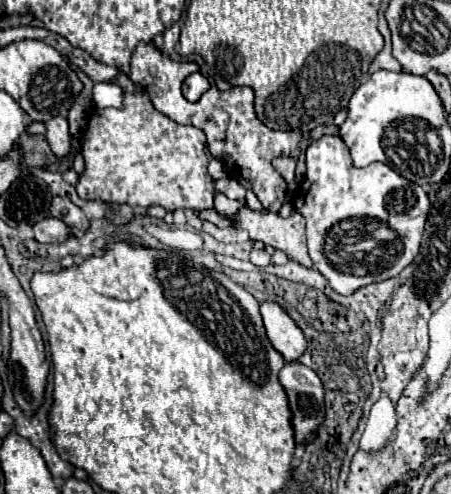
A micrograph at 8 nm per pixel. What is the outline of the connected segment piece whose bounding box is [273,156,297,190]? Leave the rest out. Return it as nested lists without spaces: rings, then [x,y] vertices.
[[[291,156],[273,158],[273,166],[275,166],[275,168],[281,172],[281,176],[287,180],[287,184],[289,184],[289,190],[295,190],[295,178],[293,178],[295,164],[297,164],[297,160],[295,160],[295,158],[291,158]]]

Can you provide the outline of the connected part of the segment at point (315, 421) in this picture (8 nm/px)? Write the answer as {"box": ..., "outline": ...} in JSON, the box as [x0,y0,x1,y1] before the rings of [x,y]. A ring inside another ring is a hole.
{"box":[279,362,325,446],"outline":[[[289,362],[283,366],[283,370],[279,372],[279,382],[285,388],[285,394],[289,398],[289,408],[291,408],[291,426],[295,432],[295,444],[297,446],[307,446],[309,442],[313,442],[319,434],[319,428],[325,420],[325,390],[323,390],[323,382],[319,380],[319,376],[303,366],[301,362]]]}

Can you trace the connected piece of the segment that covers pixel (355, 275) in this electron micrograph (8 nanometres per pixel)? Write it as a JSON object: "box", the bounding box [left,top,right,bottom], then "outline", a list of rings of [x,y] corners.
{"box":[293,136,429,296],"outline":[[[323,136],[321,140],[313,142],[309,148],[307,148],[307,174],[305,174],[305,182],[299,186],[299,190],[295,192],[293,196],[293,208],[307,220],[307,246],[309,246],[309,256],[315,264],[315,268],[329,280],[331,288],[343,296],[349,296],[353,294],[357,288],[361,286],[367,286],[367,284],[373,284],[373,282],[381,282],[381,280],[387,280],[387,278],[393,278],[397,276],[405,266],[409,266],[413,262],[413,258],[417,256],[419,252],[419,242],[421,242],[421,236],[423,236],[423,226],[425,226],[425,220],[427,220],[427,212],[429,212],[429,198],[427,194],[423,192],[423,188],[415,182],[409,182],[405,178],[401,178],[395,170],[391,170],[389,166],[385,164],[379,164],[379,162],[373,162],[369,164],[367,168],[355,168],[351,164],[351,156],[349,156],[349,150],[347,146],[343,144],[343,140],[339,136]]]}

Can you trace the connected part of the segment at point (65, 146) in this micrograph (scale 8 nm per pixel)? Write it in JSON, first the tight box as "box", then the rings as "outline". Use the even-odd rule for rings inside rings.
{"box":[45,116,71,158],"outline":[[[53,116],[53,120],[45,122],[45,128],[47,128],[47,142],[49,142],[51,150],[59,158],[63,158],[71,148],[71,134],[69,134],[69,126],[67,126],[67,118]]]}

